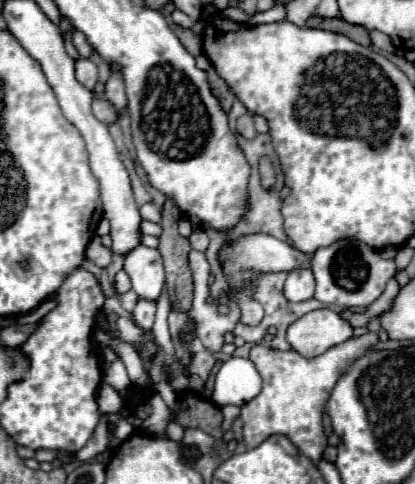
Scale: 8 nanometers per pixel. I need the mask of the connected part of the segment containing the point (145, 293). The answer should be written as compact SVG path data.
M139 245L139 249L133 249L125 257L123 269L131 277L133 291L143 301L159 301L163 285L165 285L165 273L161 255L157 249L149 249L145 245Z

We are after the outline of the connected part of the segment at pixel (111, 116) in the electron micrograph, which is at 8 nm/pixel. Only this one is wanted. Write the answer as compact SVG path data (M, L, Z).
M93 99L93 115L103 123L113 123L117 119L115 111L111 109L111 103L103 99Z

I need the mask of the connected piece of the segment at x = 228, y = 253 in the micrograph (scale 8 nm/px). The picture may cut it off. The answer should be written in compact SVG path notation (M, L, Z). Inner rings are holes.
M247 235L239 241L231 243L227 249L221 251L221 259L225 261L225 275L231 283L239 283L251 275L257 275L261 271L295 271L295 269L309 269L311 267L311 253L303 253L295 249L293 245L279 241L271 235Z

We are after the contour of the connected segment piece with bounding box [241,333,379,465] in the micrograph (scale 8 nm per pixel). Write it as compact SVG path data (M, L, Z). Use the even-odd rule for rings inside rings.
M377 333L351 337L349 341L335 345L313 359L301 357L297 351L275 351L263 345L255 345L249 359L255 363L257 371L263 377L263 391L241 407L245 445L253 449L271 435L285 435L299 449L301 455L317 465L321 461L323 449L327 447L327 437L321 423L321 411L325 407L327 393L339 379L339 369L343 369L347 361L355 361L355 357L361 357L369 349L369 345L377 343L377 339Z

